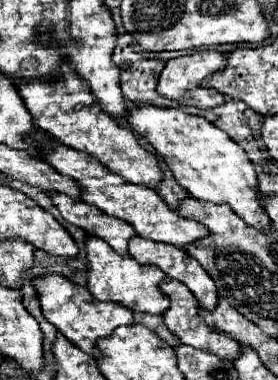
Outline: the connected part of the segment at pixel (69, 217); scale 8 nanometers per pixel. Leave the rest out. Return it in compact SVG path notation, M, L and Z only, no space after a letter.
M48 193L48 195L52 197L54 207L68 223L84 229L88 235L104 239L118 255L128 257L128 241L136 235L132 225L128 225L122 219L106 215L104 211L84 203L82 199L74 201L72 197L64 197L62 193Z

